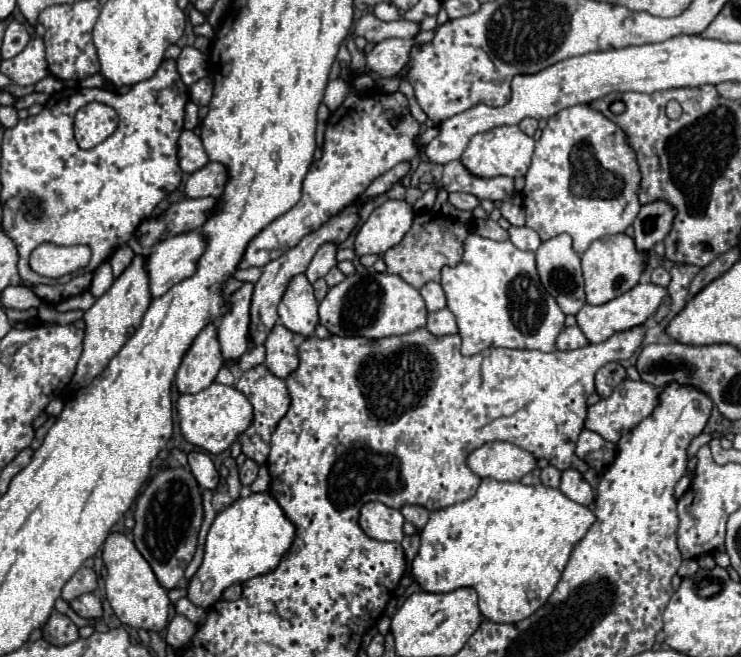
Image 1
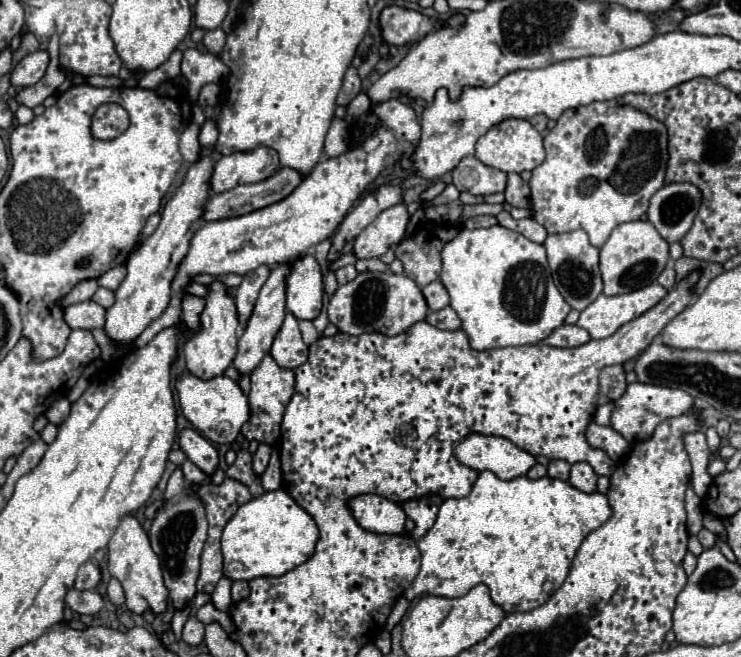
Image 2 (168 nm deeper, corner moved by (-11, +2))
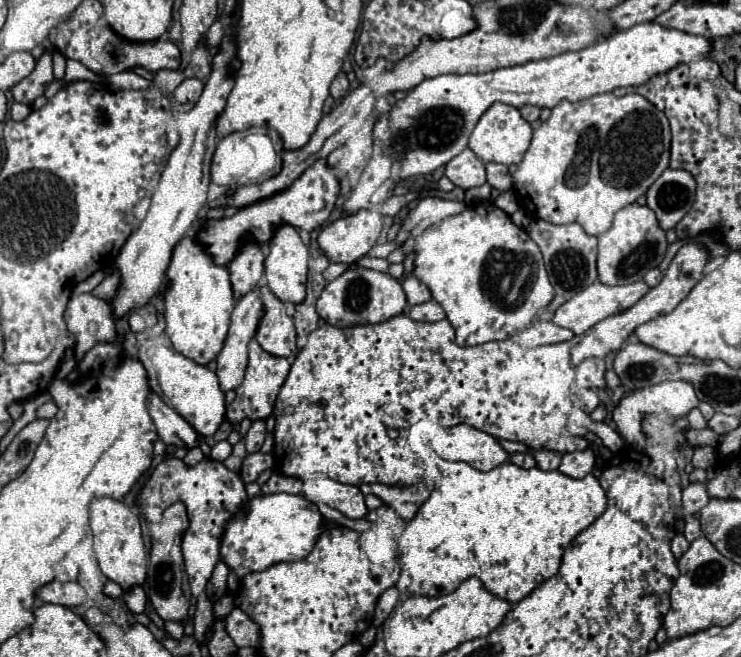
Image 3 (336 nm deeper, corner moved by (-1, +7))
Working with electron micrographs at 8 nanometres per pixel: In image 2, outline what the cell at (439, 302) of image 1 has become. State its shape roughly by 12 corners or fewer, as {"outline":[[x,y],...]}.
{"outline":[[441,281],[425,285],[425,297],[431,311],[449,305],[449,293]]}

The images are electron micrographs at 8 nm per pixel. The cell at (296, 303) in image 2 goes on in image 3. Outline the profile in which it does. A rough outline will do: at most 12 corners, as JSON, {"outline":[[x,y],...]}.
{"outline":[[277,226],[265,282],[279,300],[305,300],[307,246],[297,228]]}

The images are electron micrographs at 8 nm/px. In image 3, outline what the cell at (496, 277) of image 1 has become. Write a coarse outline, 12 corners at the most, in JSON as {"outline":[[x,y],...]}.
{"outline":[[493,202],[415,238],[413,276],[459,346],[515,336],[555,296]]}

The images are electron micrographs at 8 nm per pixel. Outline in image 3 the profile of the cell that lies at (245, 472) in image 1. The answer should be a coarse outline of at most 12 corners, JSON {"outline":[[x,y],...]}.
{"outline":[[255,420],[245,434],[247,452],[259,452],[267,436],[265,422]]}

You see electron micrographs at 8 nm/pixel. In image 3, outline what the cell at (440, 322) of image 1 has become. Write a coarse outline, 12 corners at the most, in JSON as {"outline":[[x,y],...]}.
{"outline":[[435,300],[413,306],[411,320],[439,322],[445,312]]}

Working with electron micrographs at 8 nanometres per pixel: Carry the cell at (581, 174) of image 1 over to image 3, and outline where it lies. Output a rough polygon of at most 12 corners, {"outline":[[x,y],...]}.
{"outline":[[641,94],[563,100],[513,174],[521,208],[601,236],[669,168]]}

